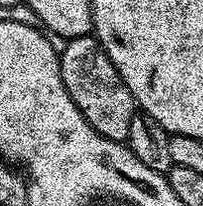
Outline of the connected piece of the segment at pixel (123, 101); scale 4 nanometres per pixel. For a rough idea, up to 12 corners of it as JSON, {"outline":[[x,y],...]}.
{"outline":[[93,35],[58,62],[72,103],[104,139],[125,143],[134,96]]}

